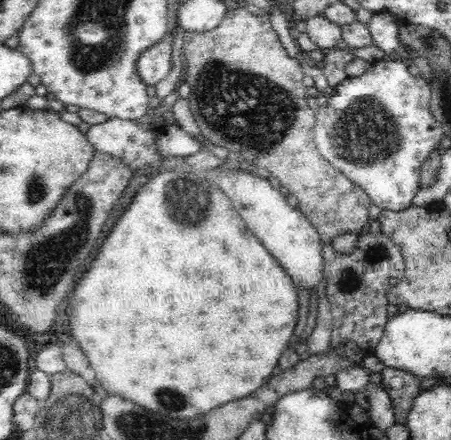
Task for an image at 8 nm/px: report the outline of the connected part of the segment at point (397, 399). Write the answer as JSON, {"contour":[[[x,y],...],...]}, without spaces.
{"contour":[[[384,368],[380,372],[382,389],[390,395],[392,407],[394,407],[394,423],[405,424],[408,414],[411,412],[413,401],[421,392],[422,381],[414,374],[392,368]]]}

